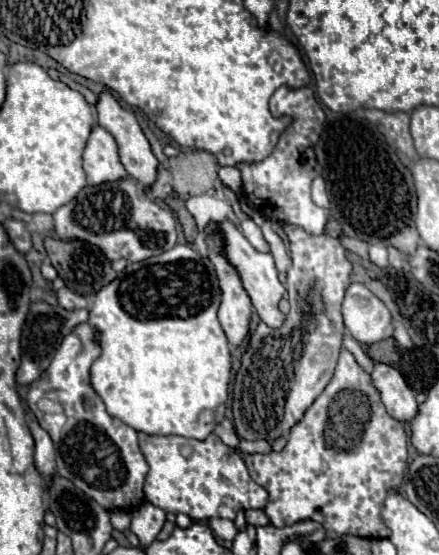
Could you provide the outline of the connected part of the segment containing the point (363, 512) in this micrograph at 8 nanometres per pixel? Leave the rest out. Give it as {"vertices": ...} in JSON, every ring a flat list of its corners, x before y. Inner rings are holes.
{"vertices":[[342,349,332,381,312,403,302,421,290,429,288,445,280,453,272,451,270,455,246,455,244,461,250,477,270,493,270,501,264,511,270,517,272,525,286,527,302,519,312,519,328,527,328,537,358,535,382,539,390,537,390,529,384,525,380,509,386,495,390,491,398,491,402,485,404,469,408,465,408,439,402,423,386,413,386,407,380,401,380,393,372,385,370,375,356,363,350,351]]}

